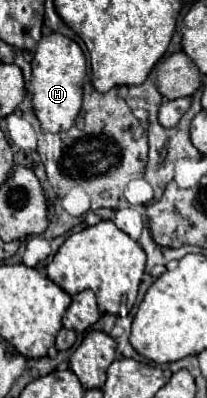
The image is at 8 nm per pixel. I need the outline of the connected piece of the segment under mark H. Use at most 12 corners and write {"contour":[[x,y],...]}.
{"contour":[[62,33],[32,59],[34,113],[44,131],[74,125],[86,57]]}

